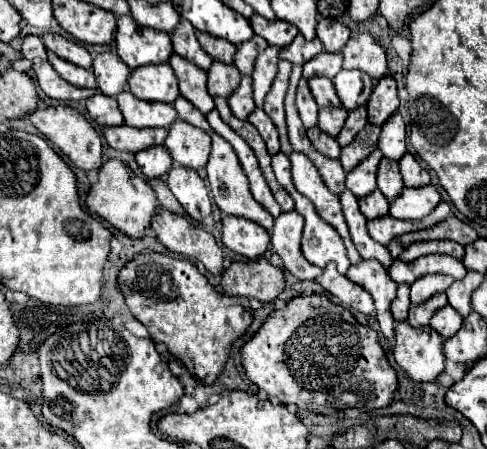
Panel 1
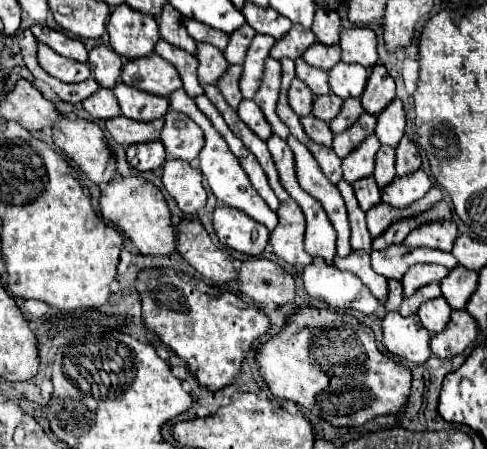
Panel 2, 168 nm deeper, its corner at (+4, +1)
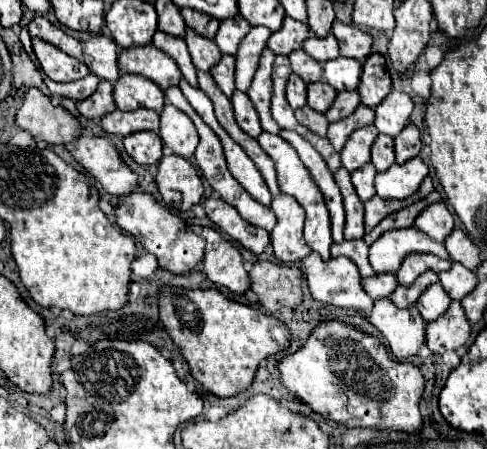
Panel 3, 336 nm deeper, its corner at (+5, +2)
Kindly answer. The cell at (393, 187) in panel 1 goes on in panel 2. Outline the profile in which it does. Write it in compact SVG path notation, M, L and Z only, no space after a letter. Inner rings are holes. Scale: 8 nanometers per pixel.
M380 147L380 151L376 153L374 179L376 179L378 187L386 187L394 177L396 177L396 173L394 173L394 147Z

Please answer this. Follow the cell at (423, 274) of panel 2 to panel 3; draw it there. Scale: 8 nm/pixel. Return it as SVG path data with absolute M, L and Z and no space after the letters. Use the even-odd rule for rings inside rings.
M413 254L411 258L403 260L403 266L399 268L397 280L401 286L411 286L423 272L433 270L433 272L443 272L449 270L451 260L441 260L441 258L433 258L431 254Z

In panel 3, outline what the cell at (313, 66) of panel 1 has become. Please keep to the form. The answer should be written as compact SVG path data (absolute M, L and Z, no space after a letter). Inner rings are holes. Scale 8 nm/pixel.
M329 34L327 38L317 38L317 36L311 36L307 38L307 42L303 42L303 50L315 58L317 62L325 64L327 60L333 60L339 56L339 46L337 46L337 40Z

